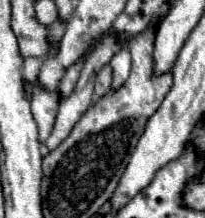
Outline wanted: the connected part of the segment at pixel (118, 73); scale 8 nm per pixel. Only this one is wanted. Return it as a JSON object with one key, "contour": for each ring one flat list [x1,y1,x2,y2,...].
{"contour":[[121,49,119,53,115,53,115,57,111,59,111,69,113,69,111,91,117,91,127,81,129,71,131,71,131,57,127,49]]}

